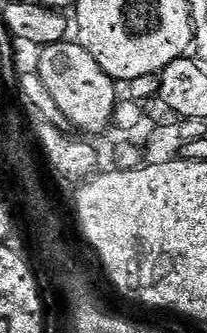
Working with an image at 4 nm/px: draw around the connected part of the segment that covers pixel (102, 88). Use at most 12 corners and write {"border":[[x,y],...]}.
{"border":[[78,42],[45,44],[38,73],[61,117],[113,123],[117,81]]}

